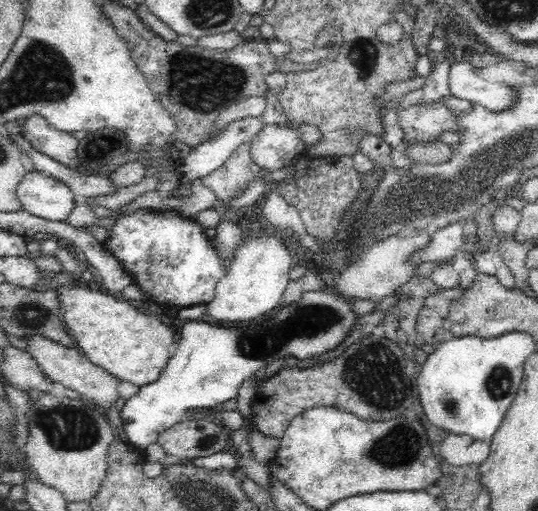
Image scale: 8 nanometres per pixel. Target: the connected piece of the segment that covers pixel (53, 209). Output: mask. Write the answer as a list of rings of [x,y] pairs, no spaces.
[[[36,170],[22,178],[17,197],[28,214],[56,222],[68,218],[77,198],[66,184]]]

